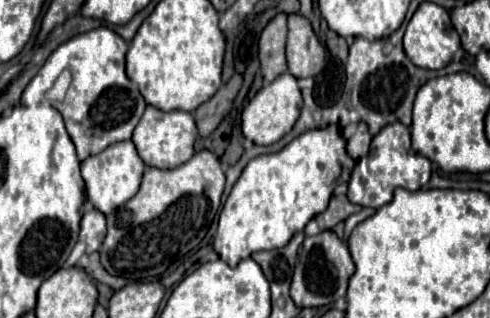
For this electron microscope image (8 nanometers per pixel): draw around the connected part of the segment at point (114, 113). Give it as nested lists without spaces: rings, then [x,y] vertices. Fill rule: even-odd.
[[[96,28],[84,34],[70,38],[60,44],[38,70],[38,74],[30,80],[30,84],[22,92],[22,104],[30,106],[32,102],[42,102],[44,92],[52,88],[56,76],[62,70],[72,72],[72,84],[62,102],[54,102],[52,106],[62,114],[66,122],[68,136],[72,138],[78,158],[86,160],[88,156],[100,154],[106,146],[122,140],[130,140],[138,120],[144,114],[146,102],[138,90],[138,86],[126,76],[124,58],[128,44],[110,28]]]

